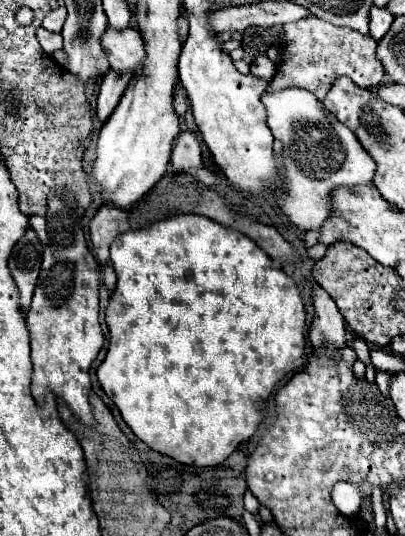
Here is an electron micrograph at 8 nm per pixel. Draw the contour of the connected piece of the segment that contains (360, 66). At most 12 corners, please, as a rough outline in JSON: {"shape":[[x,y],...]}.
{"shape":[[319,18],[283,26],[265,92],[375,88],[377,42]]}

